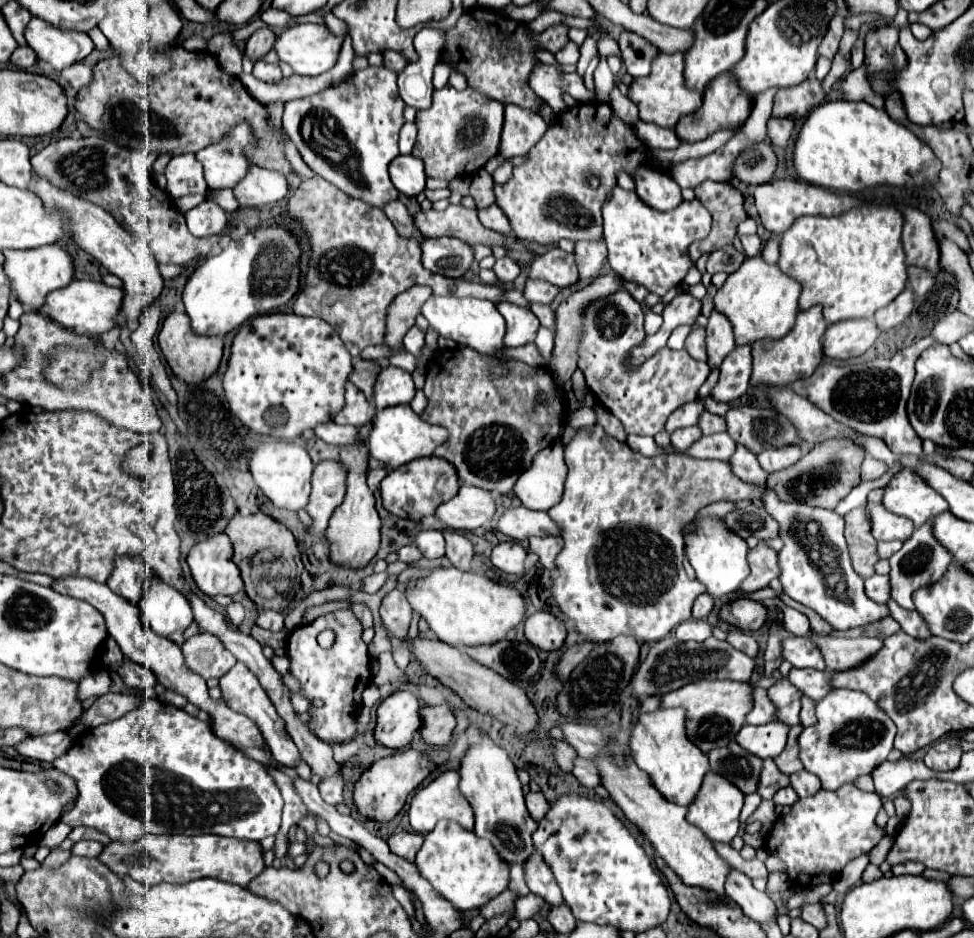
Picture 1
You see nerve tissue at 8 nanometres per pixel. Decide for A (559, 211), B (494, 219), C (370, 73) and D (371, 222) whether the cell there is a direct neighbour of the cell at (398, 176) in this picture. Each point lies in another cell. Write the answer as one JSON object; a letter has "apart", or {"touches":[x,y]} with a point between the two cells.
{"A":"apart","B":"apart","C":{"touches":[389,175]},"D":"apart"}

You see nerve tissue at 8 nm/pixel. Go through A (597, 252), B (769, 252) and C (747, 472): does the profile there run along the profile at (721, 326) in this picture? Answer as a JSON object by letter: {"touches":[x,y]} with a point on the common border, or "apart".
{"A":"apart","B":"apart","C":"apart"}

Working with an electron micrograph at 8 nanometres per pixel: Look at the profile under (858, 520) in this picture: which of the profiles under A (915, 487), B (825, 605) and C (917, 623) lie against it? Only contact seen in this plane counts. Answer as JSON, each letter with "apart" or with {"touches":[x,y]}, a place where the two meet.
{"A":"apart","B":{"touches":[848,552]},"C":"apart"}

